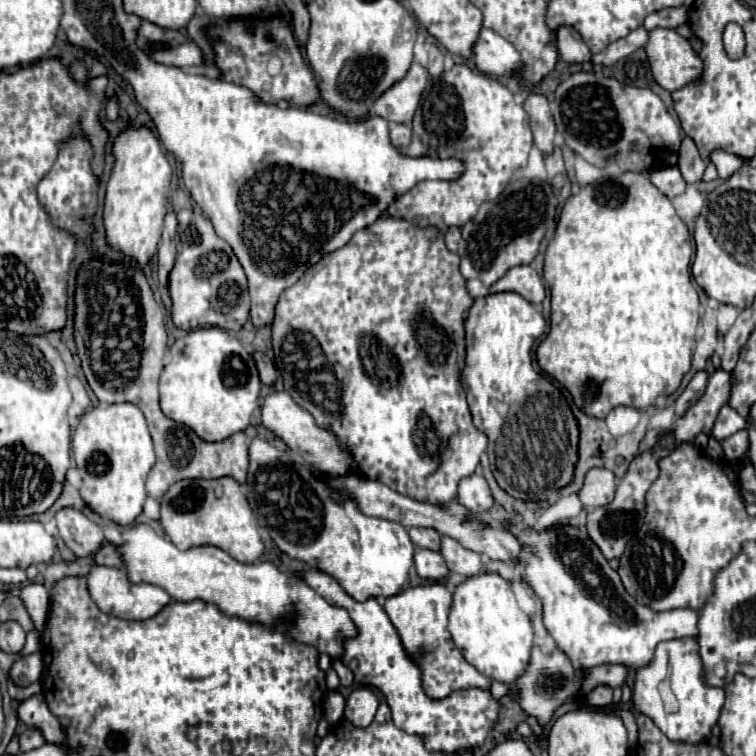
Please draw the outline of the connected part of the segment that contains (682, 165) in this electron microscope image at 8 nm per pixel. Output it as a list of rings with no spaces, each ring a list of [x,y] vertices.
[[[683,138],[681,150],[679,150],[679,170],[687,184],[697,184],[703,180],[705,174],[705,162],[699,156],[699,150],[695,148],[691,138]]]

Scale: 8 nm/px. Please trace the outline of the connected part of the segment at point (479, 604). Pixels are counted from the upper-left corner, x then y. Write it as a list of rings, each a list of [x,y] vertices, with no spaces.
[[[479,574],[459,584],[453,594],[453,608],[449,614],[449,632],[463,658],[481,674],[513,684],[525,674],[533,648],[533,628],[529,618],[517,606],[511,584],[499,574]]]

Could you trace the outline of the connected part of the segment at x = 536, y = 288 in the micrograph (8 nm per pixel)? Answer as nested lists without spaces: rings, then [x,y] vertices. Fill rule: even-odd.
[[[531,266],[511,268],[503,278],[499,278],[489,288],[489,294],[499,294],[499,292],[521,294],[531,304],[541,304],[545,300],[545,286],[539,274]]]

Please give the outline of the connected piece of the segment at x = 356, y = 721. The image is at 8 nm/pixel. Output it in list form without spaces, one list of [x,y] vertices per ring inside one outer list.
[[[355,688],[347,698],[345,718],[357,728],[365,728],[373,722],[377,706],[379,700],[371,688]]]

